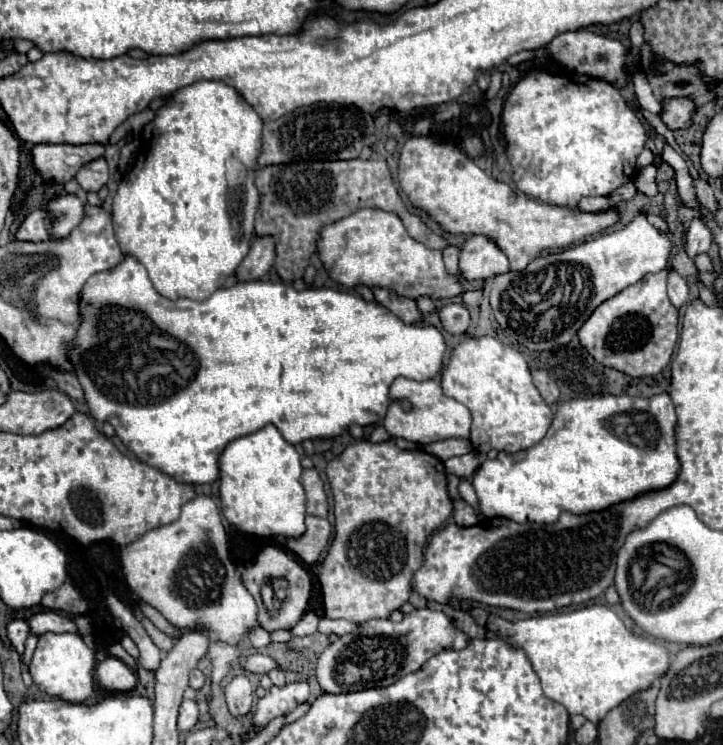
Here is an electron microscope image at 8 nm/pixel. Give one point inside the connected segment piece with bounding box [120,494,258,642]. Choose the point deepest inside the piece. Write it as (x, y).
(183, 569)

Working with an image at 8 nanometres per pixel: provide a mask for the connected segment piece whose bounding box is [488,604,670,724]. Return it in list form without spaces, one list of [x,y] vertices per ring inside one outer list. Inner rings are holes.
[[[592,604],[592,606],[568,610],[568,612],[558,612],[558,614],[536,616],[536,618],[520,620],[516,624],[506,622],[498,616],[492,616],[488,628],[494,630],[500,638],[510,642],[512,646],[526,650],[542,682],[542,690],[550,700],[562,704],[570,714],[582,714],[586,720],[594,724],[598,724],[612,708],[616,708],[620,702],[624,702],[632,694],[654,686],[654,682],[670,670],[670,652],[664,644],[632,634],[610,608],[600,606],[600,604]]]

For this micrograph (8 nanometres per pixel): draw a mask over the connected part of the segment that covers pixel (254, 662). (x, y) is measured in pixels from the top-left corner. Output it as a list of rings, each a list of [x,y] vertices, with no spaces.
[[[252,654],[252,656],[248,656],[244,668],[250,670],[250,672],[254,672],[254,674],[268,674],[270,670],[274,670],[274,668],[282,668],[282,666],[280,666],[274,658],[270,658],[270,656],[264,656],[264,654]]]

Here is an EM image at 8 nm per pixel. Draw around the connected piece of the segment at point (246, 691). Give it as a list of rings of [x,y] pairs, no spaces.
[[[234,676],[224,688],[228,710],[234,718],[244,718],[252,708],[252,684],[246,676]]]

